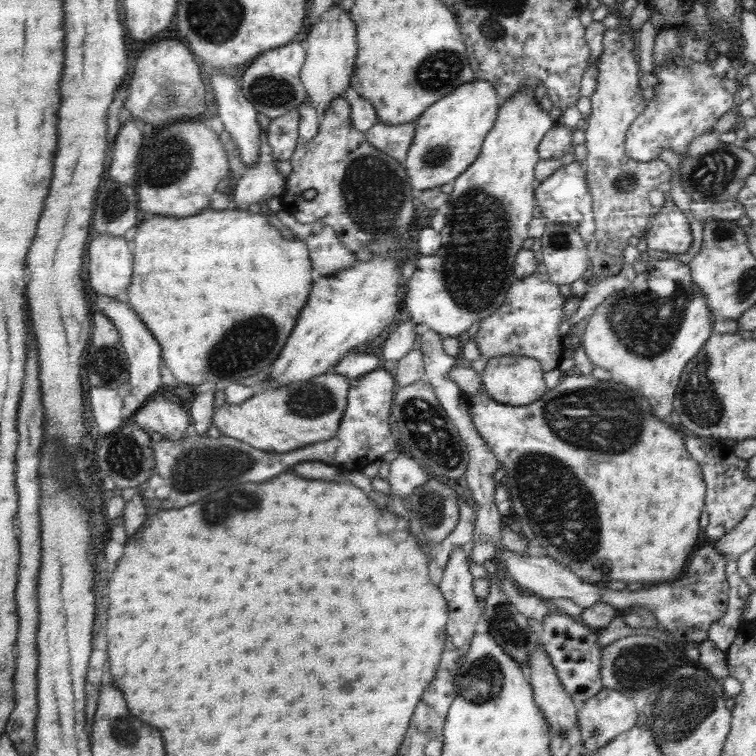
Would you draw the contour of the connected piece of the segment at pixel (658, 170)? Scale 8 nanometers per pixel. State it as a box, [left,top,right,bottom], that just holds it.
[584,26,675,280]

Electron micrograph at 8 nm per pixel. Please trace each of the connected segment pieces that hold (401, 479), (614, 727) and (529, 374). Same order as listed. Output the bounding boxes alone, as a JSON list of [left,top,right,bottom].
[[388,456,434,500],[577,687,640,752],[483,355,547,406]]

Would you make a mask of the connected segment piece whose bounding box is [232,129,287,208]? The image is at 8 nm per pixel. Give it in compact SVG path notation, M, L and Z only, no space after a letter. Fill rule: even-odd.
M262 129L262 159L258 167L248 169L243 177L236 181L232 191L233 205L250 206L259 203L265 205L274 197L282 197L287 190L287 179L278 171L278 158L268 139L269 129Z

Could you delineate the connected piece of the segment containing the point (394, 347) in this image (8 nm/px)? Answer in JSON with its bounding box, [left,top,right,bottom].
[381,318,423,361]

